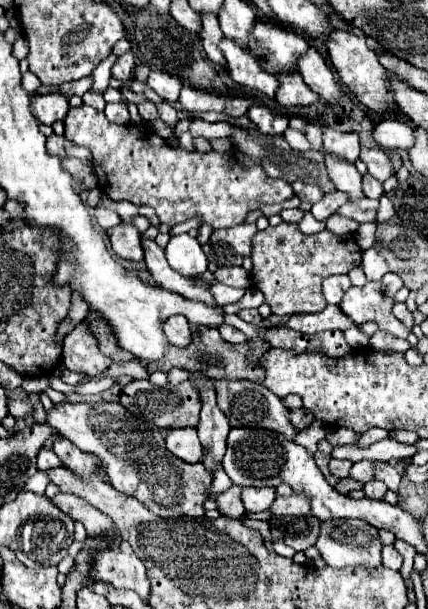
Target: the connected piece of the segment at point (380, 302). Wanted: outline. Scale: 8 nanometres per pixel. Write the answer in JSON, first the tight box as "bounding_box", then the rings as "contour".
{"bounding_box":[340,282,410,338],"contour":[[[368,282],[362,288],[352,286],[340,302],[342,312],[352,318],[356,326],[362,326],[364,322],[376,322],[380,330],[390,332],[396,338],[406,338],[410,330],[402,328],[402,322],[392,316],[394,300],[384,296],[380,288],[380,282]]]}

